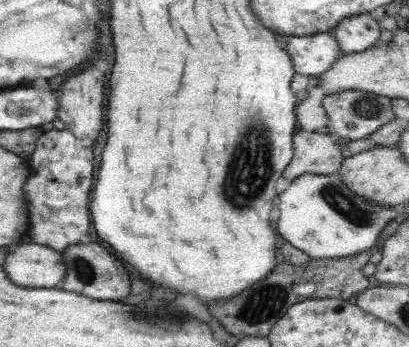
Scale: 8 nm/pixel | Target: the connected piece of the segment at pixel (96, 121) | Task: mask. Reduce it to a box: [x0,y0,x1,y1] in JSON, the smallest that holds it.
[54,66,105,142]

